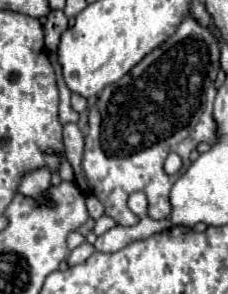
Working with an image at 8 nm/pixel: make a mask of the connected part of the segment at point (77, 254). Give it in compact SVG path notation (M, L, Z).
M82 243L82 245L78 245L78 247L68 255L66 263L68 263L68 267L74 267L74 265L78 265L78 263L84 263L92 253L94 253L94 247L92 247L90 243Z

